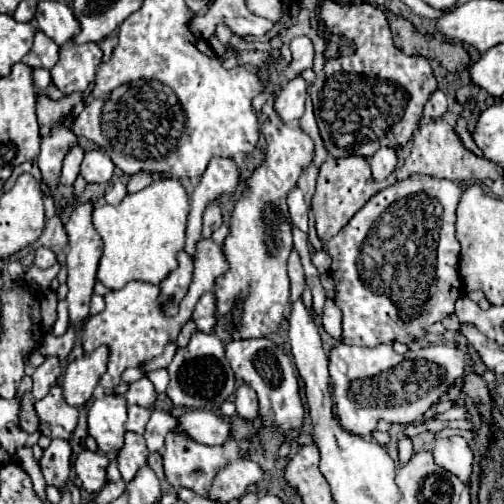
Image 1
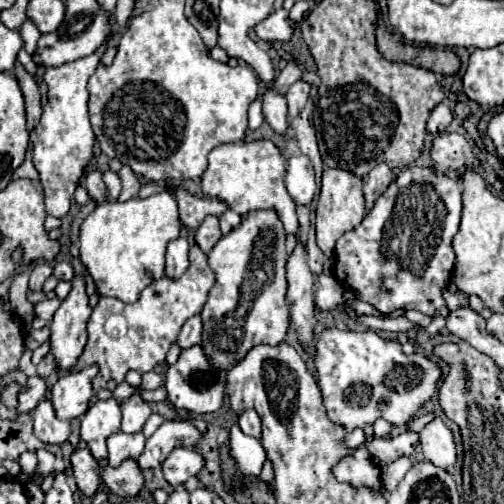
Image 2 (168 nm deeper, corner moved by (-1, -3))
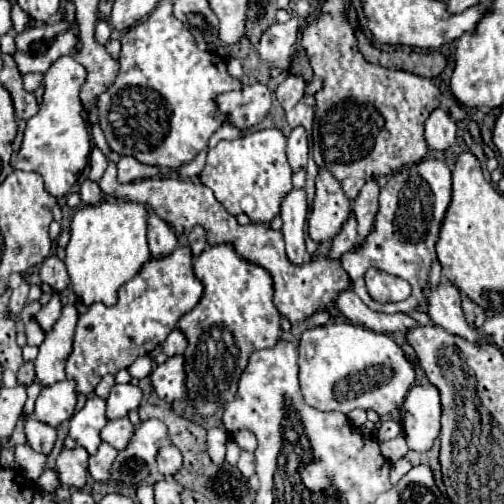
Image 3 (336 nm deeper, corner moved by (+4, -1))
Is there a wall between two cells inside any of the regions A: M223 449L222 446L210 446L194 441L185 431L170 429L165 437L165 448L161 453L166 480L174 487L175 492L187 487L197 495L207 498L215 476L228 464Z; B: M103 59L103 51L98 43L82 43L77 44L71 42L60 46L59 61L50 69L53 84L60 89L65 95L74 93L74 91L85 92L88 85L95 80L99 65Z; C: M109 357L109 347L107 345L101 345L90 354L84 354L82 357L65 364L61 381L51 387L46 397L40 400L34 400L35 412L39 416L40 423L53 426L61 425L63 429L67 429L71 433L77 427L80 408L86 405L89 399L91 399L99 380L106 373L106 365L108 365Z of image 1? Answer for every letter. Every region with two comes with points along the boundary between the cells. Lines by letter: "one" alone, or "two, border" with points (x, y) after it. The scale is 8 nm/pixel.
A: one
B: one
C: two, border (59, 383), (64, 398), (72, 406), (79, 408)

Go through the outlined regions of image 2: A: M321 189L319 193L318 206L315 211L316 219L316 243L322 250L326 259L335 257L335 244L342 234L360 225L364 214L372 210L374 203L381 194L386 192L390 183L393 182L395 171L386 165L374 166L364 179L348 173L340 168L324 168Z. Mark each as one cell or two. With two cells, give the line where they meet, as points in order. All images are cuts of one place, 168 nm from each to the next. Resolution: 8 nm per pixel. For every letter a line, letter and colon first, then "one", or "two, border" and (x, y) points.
A: two, border (363, 179), (362, 194), (366, 211)

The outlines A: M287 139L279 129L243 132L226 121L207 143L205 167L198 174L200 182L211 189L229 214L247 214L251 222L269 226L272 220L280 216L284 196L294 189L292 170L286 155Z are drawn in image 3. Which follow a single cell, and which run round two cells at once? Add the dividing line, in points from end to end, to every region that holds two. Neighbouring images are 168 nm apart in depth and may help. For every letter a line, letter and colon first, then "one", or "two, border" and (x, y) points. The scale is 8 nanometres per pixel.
A: two, border (243, 132), (234, 139), (221, 139), (207, 149)

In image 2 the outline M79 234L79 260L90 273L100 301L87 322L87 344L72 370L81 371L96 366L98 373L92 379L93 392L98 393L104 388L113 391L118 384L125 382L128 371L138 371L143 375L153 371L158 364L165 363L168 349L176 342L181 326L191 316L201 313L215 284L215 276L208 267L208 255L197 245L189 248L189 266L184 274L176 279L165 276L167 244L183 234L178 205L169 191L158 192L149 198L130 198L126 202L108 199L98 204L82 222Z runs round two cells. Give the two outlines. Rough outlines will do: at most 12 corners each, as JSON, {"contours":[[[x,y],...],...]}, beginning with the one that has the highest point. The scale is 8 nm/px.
{"contours":[[[169,191],[98,204],[79,249],[100,297],[132,304],[183,234]],[[208,255],[127,304],[100,297],[73,371],[96,366],[94,393],[164,364],[201,313]]]}

